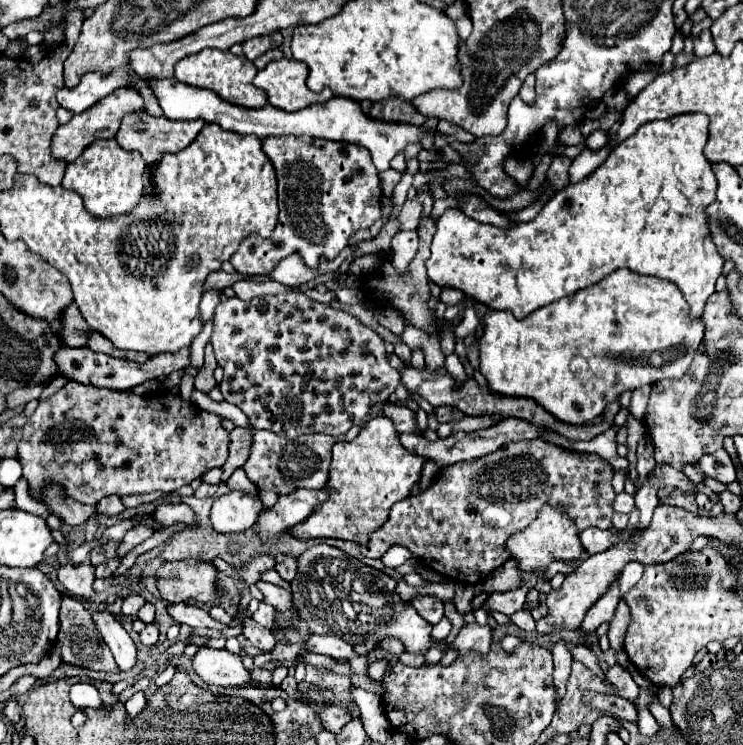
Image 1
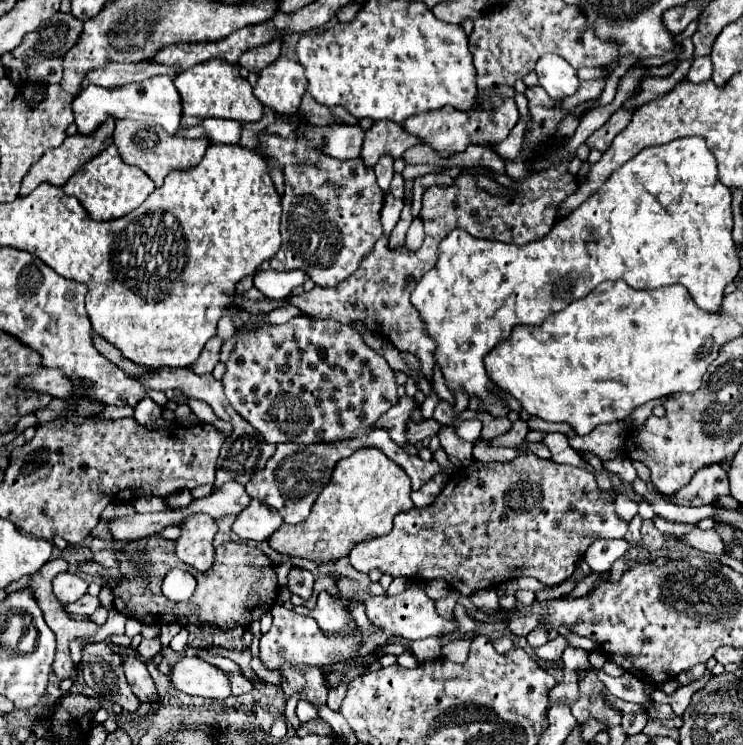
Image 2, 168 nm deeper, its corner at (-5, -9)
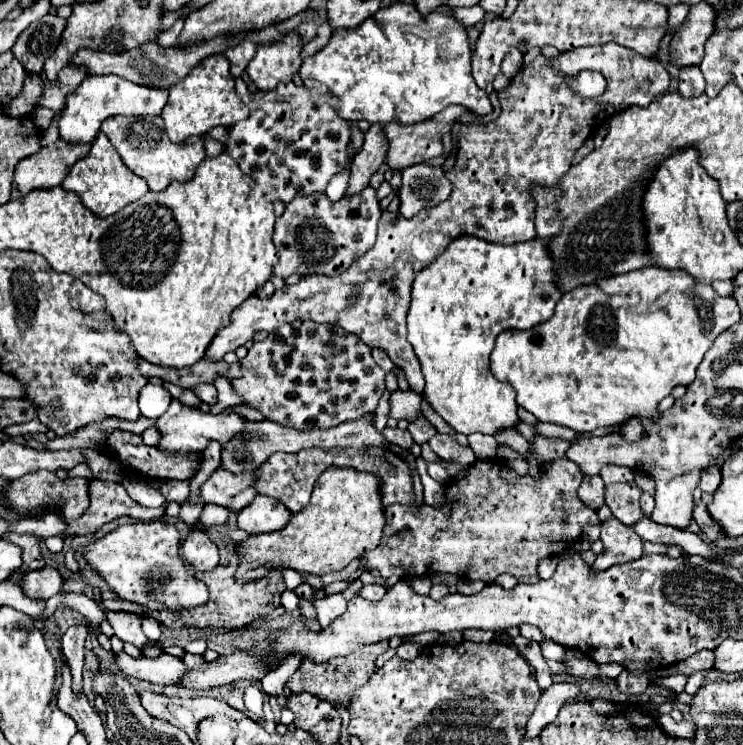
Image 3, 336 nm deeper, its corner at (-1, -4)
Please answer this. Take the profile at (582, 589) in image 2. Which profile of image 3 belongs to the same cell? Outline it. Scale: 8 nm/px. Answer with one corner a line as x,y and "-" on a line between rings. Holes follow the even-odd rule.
610,518
602,524
600,540
604,544
604,550
592,564
594,574
600,574
610,566
642,558
642,538
634,532
632,526
626,526
616,518

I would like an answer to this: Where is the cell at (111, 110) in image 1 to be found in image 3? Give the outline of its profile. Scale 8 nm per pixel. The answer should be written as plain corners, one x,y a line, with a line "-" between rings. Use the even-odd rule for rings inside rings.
60,138
54,144
42,148
40,152
36,152
36,156
28,156
28,160
20,160
20,164
16,166
16,172
14,172
14,184
12,184
12,196
10,196
10,200
28,194
34,188
60,186
62,180
66,178
66,174
70,172
70,168
80,158
84,158
90,152
90,148
92,148
92,144
70,144
70,142
66,142
66,140

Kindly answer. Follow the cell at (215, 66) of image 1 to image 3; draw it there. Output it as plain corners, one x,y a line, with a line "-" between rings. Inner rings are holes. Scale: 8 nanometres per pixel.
214,54
196,64
190,74
170,88
168,104
164,106
162,120
166,124
166,134
172,142
182,142
188,136
202,136
214,126
232,126
246,120
250,110
240,100
234,76
230,74
230,64
224,54

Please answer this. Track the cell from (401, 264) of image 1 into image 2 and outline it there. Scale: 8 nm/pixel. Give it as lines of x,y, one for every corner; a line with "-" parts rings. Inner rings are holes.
414,219
408,233
406,233
406,247
408,249
418,249
424,241
424,229
422,229
422,221

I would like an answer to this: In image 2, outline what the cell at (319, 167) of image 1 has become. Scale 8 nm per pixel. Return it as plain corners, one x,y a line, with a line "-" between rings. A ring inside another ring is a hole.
318,155
318,165
300,165
284,169
286,191
282,197
282,247
276,257
270,259
270,269
274,271
304,271
320,287
336,287
340,281
348,279
362,263
362,259
374,249
376,241
382,237
380,209
384,203
384,193
376,185
372,169
366,169
362,159
340,161
328,155

